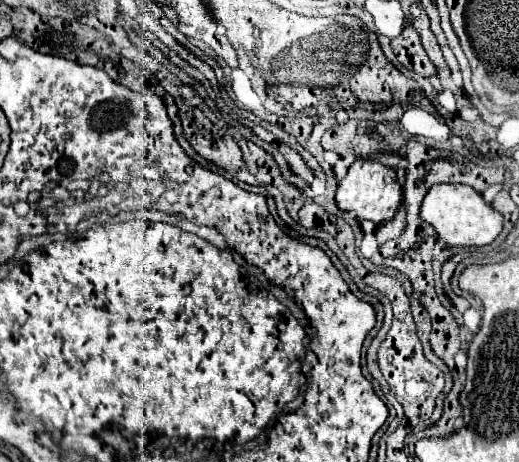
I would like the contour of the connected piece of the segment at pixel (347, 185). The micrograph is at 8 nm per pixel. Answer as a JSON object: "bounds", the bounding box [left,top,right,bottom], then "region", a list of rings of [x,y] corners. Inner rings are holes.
{"bounds":[336,158,402,224],"region":[[[358,158],[350,168],[346,178],[338,184],[336,192],[336,202],[340,210],[354,212],[356,218],[366,218],[376,224],[392,220],[400,202],[402,202],[402,186],[396,182],[396,172],[394,168],[388,168],[376,160],[368,158]]]}

